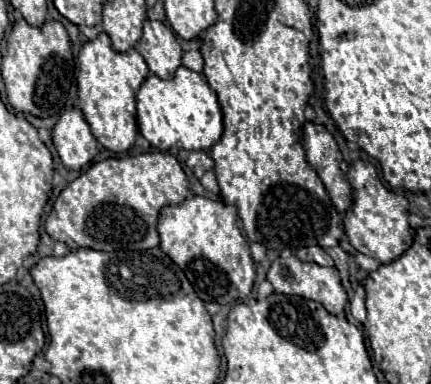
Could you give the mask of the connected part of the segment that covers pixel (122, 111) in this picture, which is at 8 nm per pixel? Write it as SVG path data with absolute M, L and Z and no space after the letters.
M101 32L95 40L83 44L76 61L79 108L91 126L99 144L113 152L125 152L135 144L137 118L135 118L135 94L141 82L149 76L149 68L143 56L131 48L127 52L115 52L111 38Z

